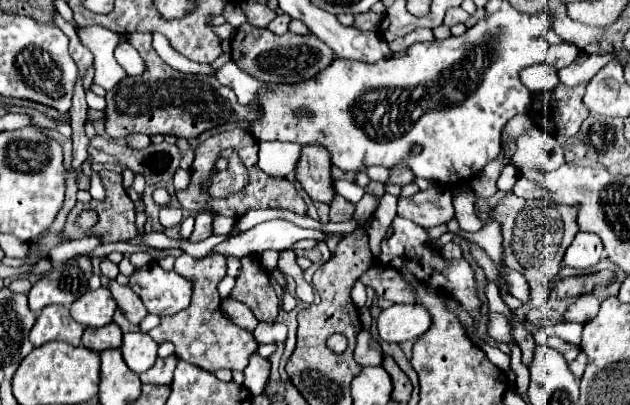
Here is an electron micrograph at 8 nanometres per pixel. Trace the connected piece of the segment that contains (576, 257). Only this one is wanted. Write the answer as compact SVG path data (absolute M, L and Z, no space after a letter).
M580 231L570 243L570 247L566 249L564 265L576 267L576 269L588 269L596 265L602 259L602 255L604 255L604 247L600 237L596 237L594 233Z

